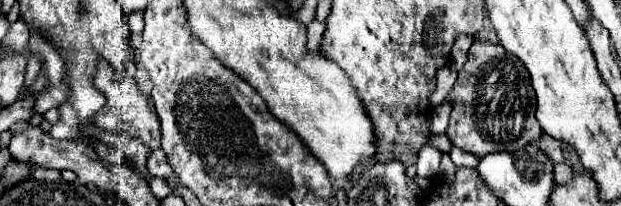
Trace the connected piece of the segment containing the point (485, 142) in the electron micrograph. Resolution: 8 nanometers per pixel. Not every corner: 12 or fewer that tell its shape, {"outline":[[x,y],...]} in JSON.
{"outline":[[475,41],[447,135],[483,157],[543,133],[525,65]]}

